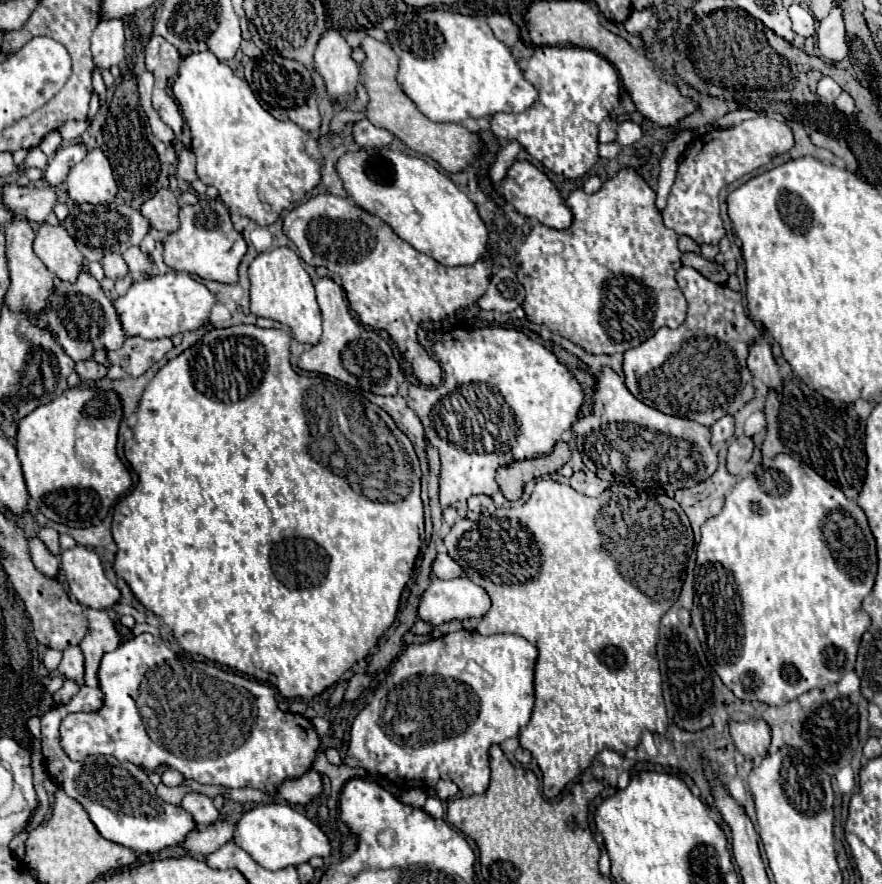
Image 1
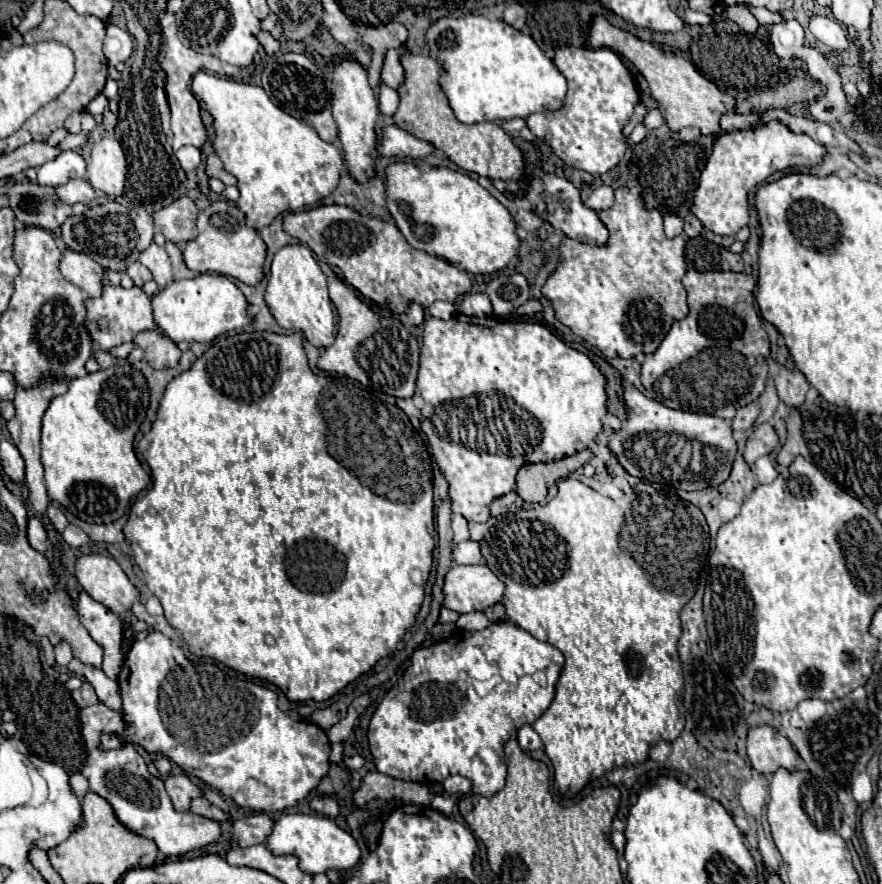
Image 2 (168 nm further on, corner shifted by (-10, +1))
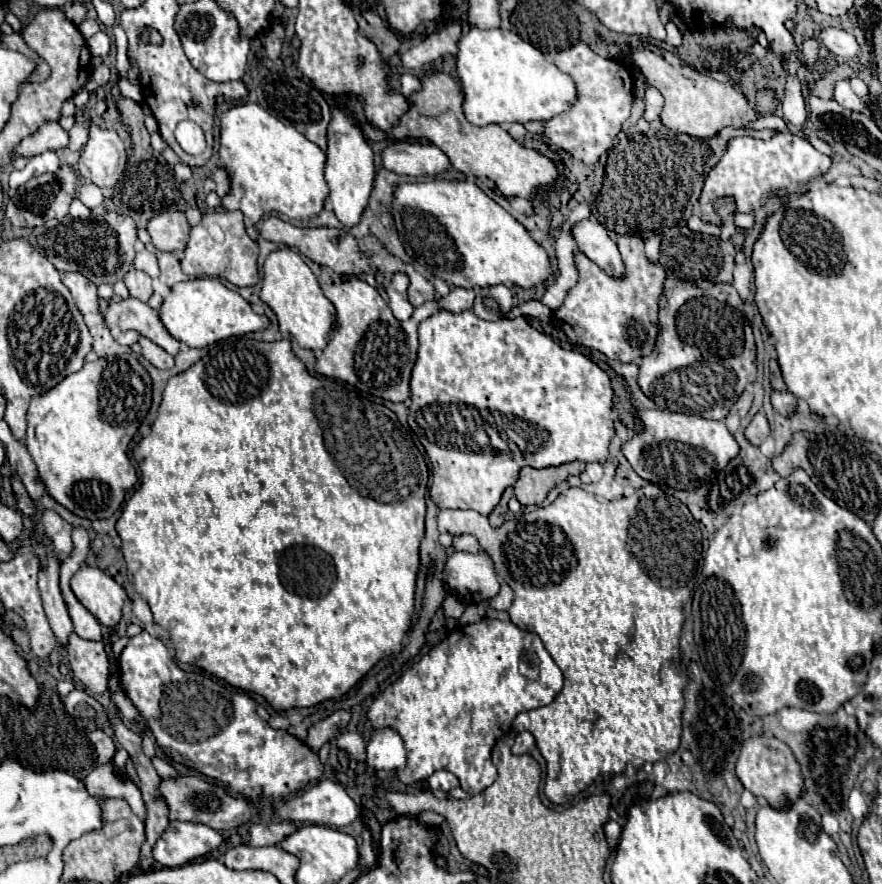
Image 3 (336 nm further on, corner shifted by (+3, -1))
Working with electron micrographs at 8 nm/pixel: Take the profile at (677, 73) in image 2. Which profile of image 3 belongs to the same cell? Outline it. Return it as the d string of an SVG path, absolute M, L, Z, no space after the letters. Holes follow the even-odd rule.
M637 49L631 55L631 61L645 75L647 83L661 91L665 97L665 107L661 111L661 121L665 127L677 133L687 133L697 139L711 139L723 127L747 127L749 121L755 121L759 113L755 107L751 109L747 97L741 93L737 85L727 85L697 73L687 65L671 65L661 55L651 53L647 49Z

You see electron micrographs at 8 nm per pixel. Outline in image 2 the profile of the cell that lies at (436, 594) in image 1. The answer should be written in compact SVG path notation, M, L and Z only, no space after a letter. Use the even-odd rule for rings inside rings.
M454 565L444 579L442 591L444 607L466 615L500 603L504 585L486 565Z

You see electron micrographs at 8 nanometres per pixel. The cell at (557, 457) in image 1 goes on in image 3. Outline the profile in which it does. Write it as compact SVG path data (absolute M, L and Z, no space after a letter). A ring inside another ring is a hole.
M565 463L561 467L547 467L547 469L533 469L523 467L519 481L513 485L515 497L521 505L541 505L547 493L565 481L569 475L579 475L585 469L585 463Z

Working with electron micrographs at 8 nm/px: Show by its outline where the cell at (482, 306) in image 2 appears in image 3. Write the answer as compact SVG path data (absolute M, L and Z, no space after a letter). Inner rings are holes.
M351 277L347 281L321 285L323 293L331 299L331 303L337 309L337 323L333 329L333 337L323 349L321 357L317 359L315 371L319 375L347 381L349 385L355 385L361 391L367 391L375 397L387 399L387 401L405 401L409 399L409 379L411 371L417 361L417 325L425 317L429 317L437 307L449 309L453 313L461 313L465 309L473 307L475 291L473 289L461 289L453 287L451 293L445 299L439 299L437 303L427 301L421 307L417 307L407 321L407 329L401 321L397 321L387 305L387 301L381 297L381 293L371 287L369 283Z

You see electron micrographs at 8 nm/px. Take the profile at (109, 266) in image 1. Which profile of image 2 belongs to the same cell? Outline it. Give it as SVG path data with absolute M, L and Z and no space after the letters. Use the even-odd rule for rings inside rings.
M138 261L132 263L132 265L128 265L128 267L126 267L126 273L128 273L130 279L134 281L134 285L138 285L138 287L142 287L148 279L152 279L152 277L150 277L150 271L148 271L142 263L138 263Z

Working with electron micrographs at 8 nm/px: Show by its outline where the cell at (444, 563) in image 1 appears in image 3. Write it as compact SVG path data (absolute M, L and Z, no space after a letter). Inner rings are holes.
M457 535L453 539L453 547L457 551L469 551L469 553L479 553L481 551L481 545L479 545L475 535Z

